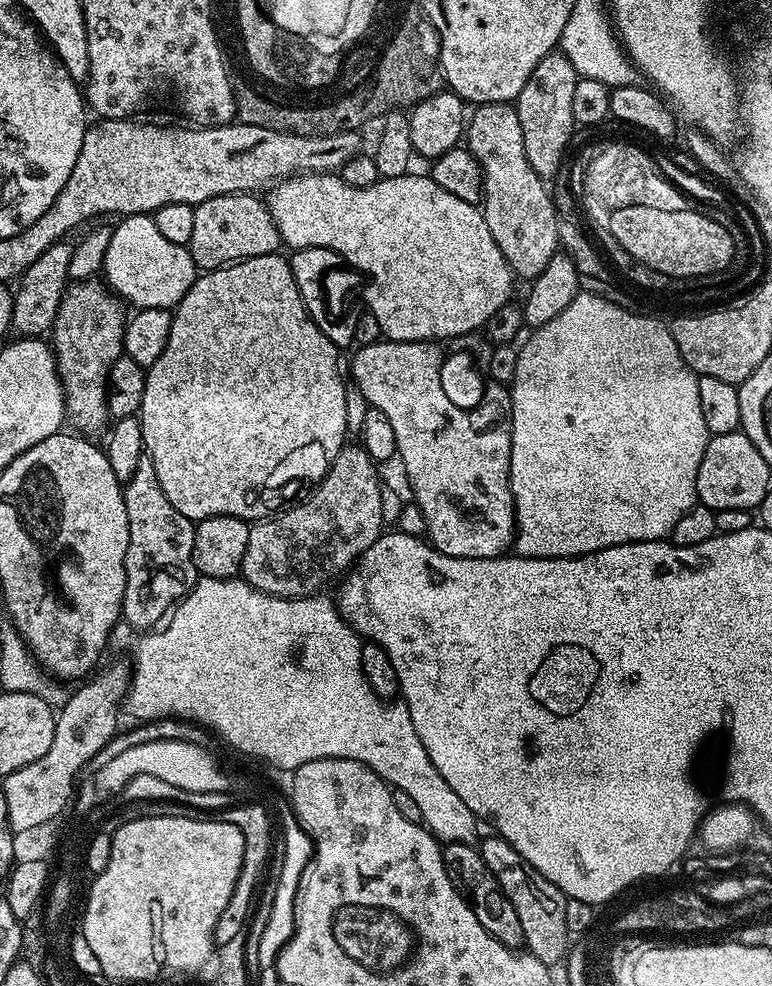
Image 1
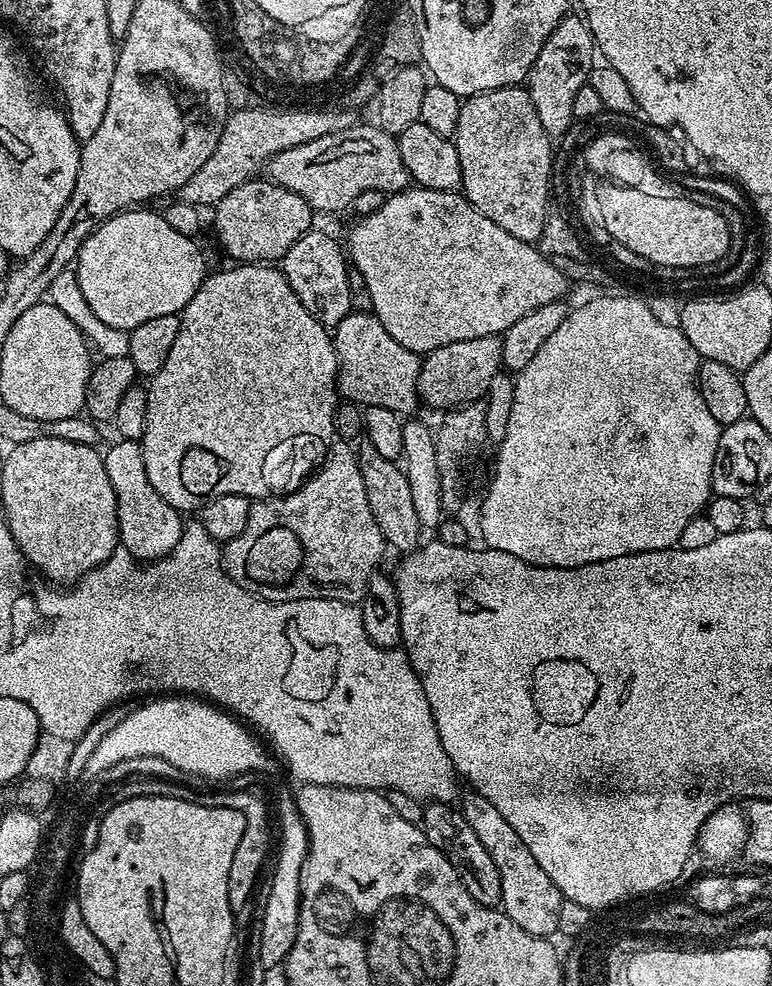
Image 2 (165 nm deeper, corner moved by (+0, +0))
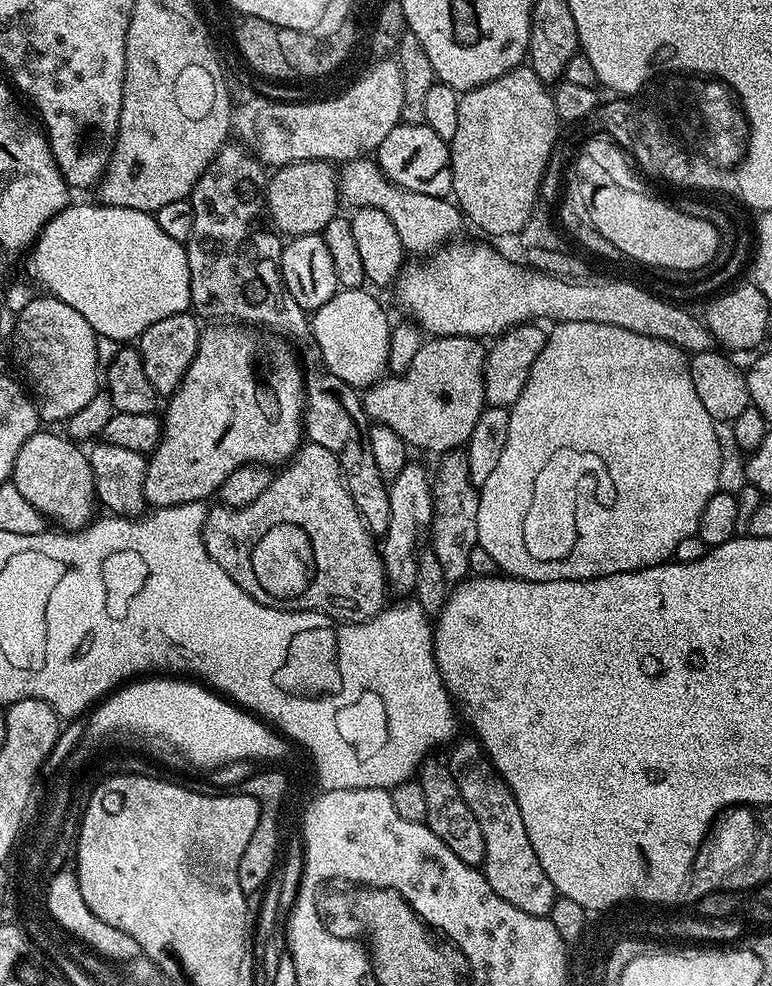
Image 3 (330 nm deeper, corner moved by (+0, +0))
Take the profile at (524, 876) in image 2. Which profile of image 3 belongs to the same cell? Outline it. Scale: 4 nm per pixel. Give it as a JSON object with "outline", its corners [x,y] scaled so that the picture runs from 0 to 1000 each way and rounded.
{"outline":[[[610,744],[598,746],[584,756],[585,764],[578,767],[578,774],[583,785],[588,785],[588,793],[593,793],[593,801],[598,801],[598,809],[604,809],[604,817],[609,817],[614,830],[619,830],[619,838],[624,838],[624,851],[630,853],[630,870],[624,877],[627,889],[635,895],[640,907],[645,907],[645,911],[655,911],[661,919],[671,919],[671,923],[677,923],[681,927],[710,930],[723,906],[718,895],[707,890],[707,882],[702,882],[702,874],[697,874],[692,858],[687,858],[687,846],[681,846],[681,834],[676,834],[671,813],[659,801],[658,794],[650,790],[637,772],[632,770],[620,751]]]}

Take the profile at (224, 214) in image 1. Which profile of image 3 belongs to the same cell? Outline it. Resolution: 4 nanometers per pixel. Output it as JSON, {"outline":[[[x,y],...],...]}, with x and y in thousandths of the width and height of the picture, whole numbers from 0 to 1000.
{"outline":[[[392,162],[365,166],[351,175],[345,187],[345,215],[350,227],[369,240],[407,239],[438,217],[443,200],[438,194],[438,174],[424,162]]]}

